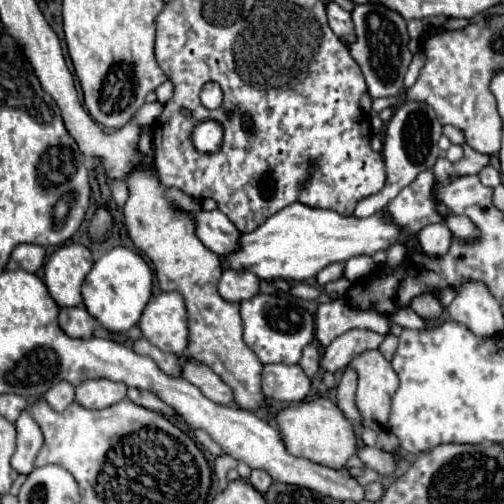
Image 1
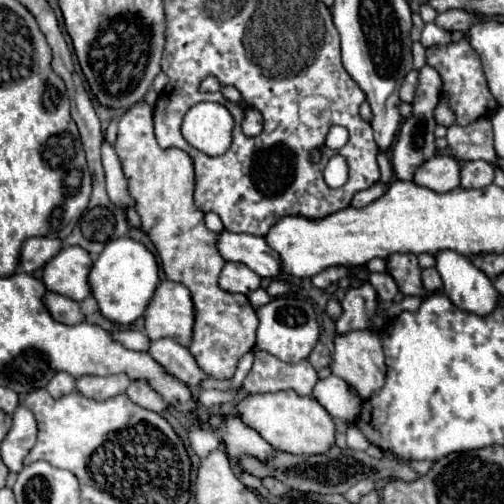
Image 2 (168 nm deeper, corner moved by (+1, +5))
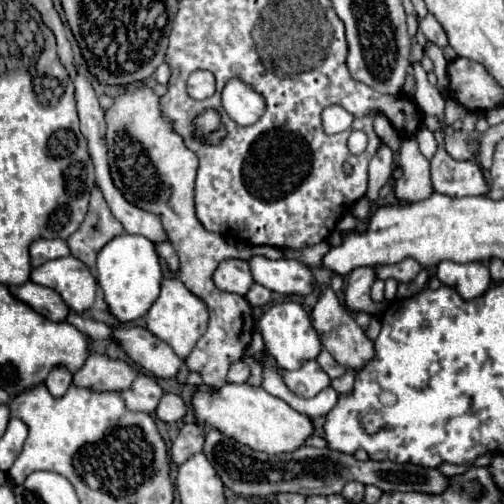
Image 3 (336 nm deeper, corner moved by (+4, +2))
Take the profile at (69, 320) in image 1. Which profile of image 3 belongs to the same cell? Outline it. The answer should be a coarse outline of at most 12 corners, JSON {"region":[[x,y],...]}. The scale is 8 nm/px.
{"region":[[32,280],[10,290],[38,314],[64,322],[66,302]]}

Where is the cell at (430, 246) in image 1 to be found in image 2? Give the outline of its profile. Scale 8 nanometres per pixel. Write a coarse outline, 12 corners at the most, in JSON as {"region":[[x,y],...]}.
{"region":[[441,251],[443,291],[457,307],[489,315],[499,293],[469,257]]}

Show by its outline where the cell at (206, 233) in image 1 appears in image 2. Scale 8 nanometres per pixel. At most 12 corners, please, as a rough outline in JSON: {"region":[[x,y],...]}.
{"region":[[223,231],[225,261],[243,263],[261,279],[283,273],[263,237]]}

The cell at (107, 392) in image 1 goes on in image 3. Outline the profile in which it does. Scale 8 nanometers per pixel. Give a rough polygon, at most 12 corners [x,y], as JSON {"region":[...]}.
{"region":[[90,354],[74,374],[78,388],[122,392],[136,372],[120,360]]}

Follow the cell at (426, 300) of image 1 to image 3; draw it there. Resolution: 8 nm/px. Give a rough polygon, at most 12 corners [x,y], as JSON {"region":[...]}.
{"region":[[412,258],[392,266],[376,266],[382,280],[408,284],[422,266]]}

